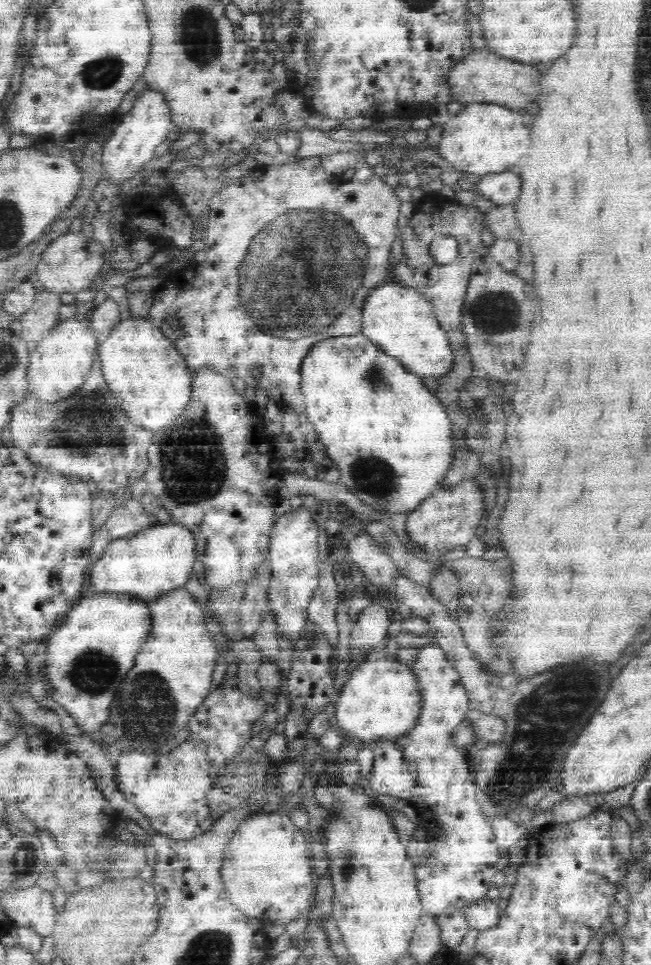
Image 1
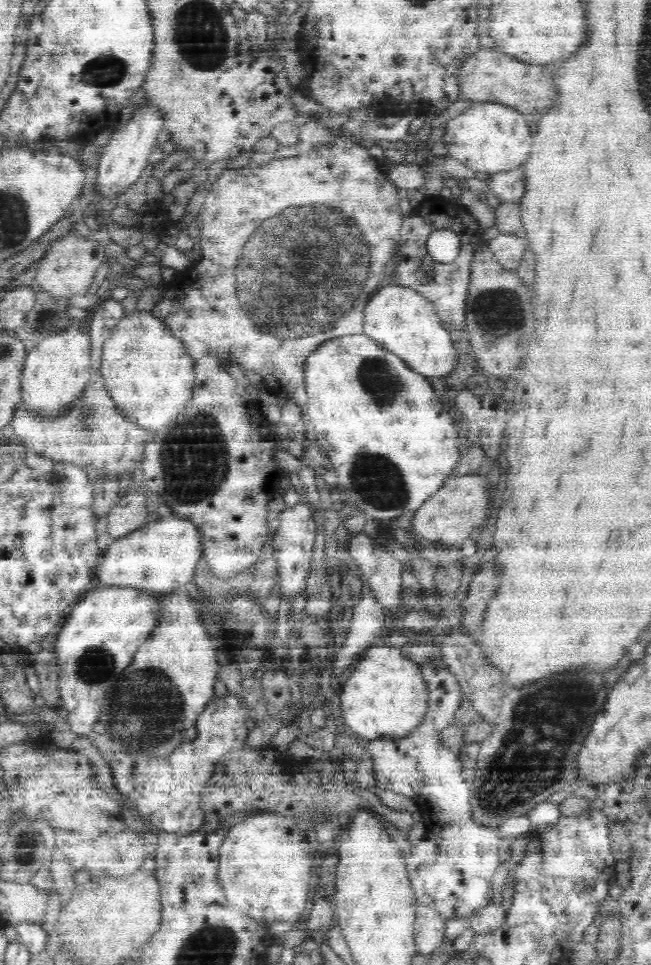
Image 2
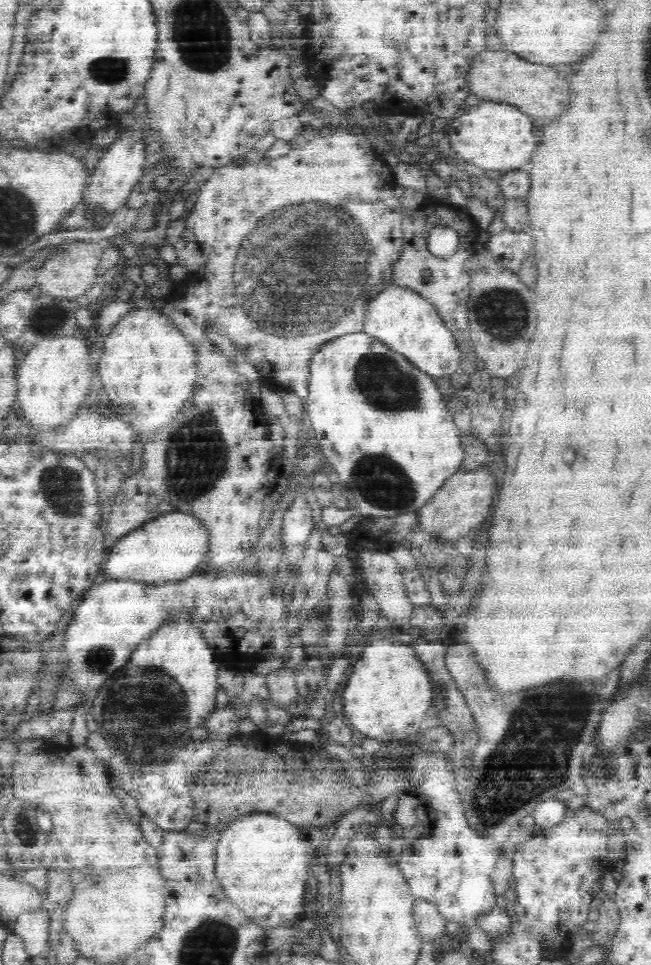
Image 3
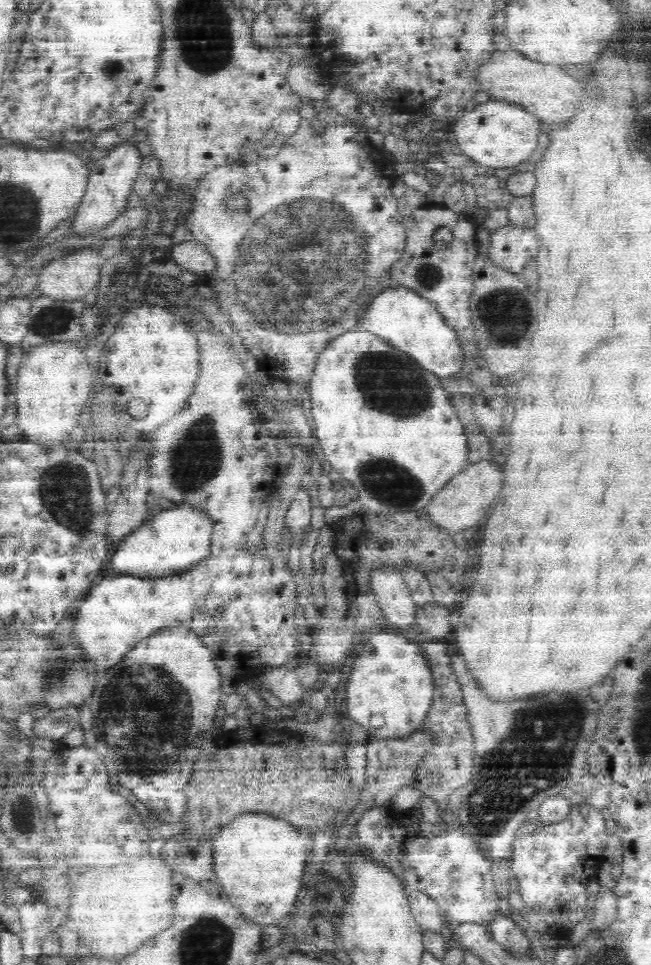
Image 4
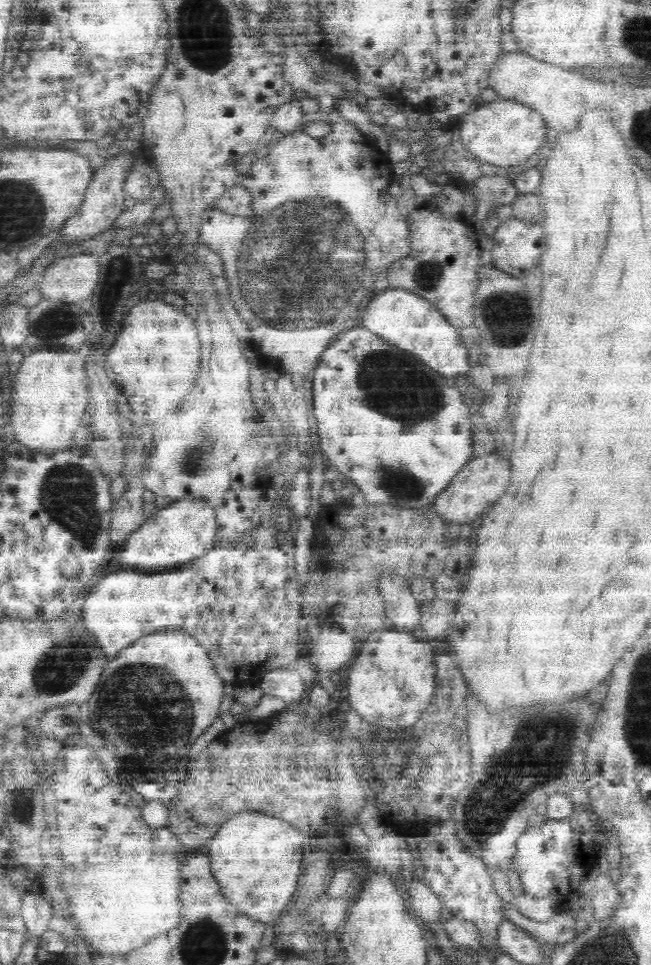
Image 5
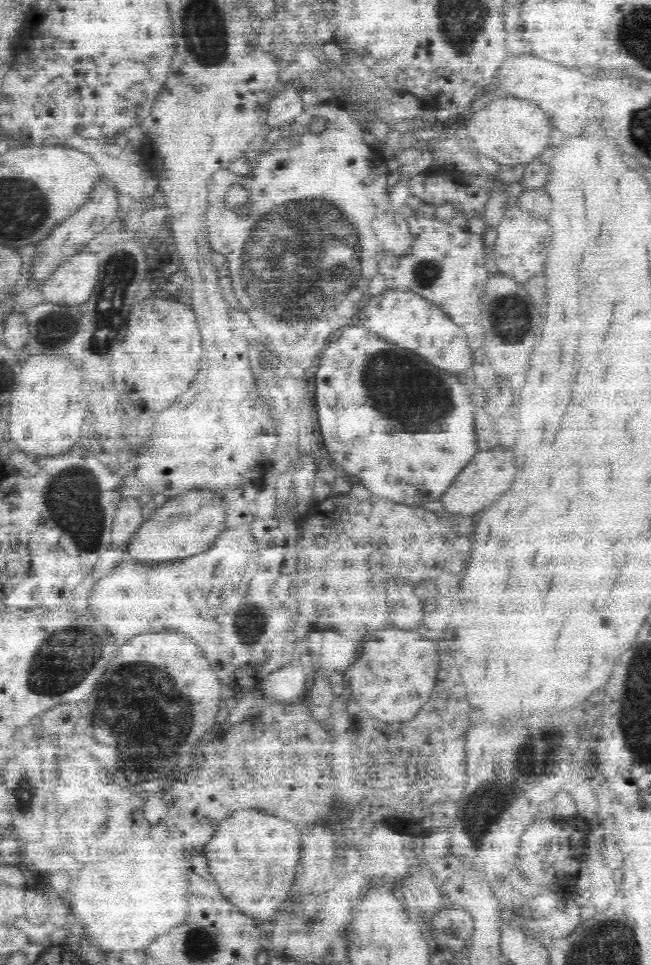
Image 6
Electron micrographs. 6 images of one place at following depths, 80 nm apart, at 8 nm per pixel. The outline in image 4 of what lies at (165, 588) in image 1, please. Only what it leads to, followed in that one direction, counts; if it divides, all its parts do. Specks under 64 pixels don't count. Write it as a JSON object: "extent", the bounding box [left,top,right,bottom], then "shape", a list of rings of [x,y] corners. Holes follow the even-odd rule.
{"extent":[107,504,212,576],"shape":[[[180,504],[174,508],[157,510],[142,526],[134,529],[116,544],[107,563],[108,572],[132,573],[136,576],[171,576],[184,572],[192,564],[211,552],[212,518],[208,512],[192,505]]]}

